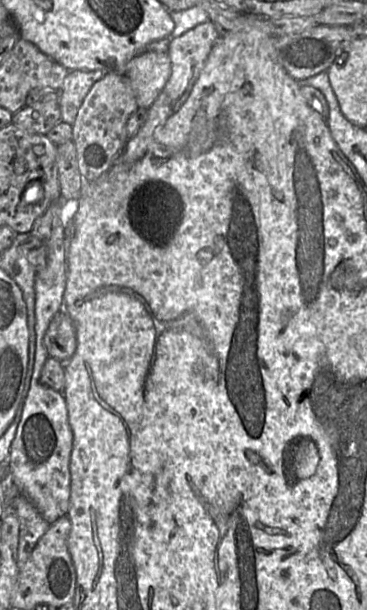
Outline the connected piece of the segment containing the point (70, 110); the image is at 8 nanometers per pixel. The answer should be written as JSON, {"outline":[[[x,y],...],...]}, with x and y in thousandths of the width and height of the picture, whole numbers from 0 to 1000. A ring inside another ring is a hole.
{"outline":[[[196,115],[185,118],[161,149],[166,197],[196,205],[213,182],[253,138],[281,128],[292,116]]]}

